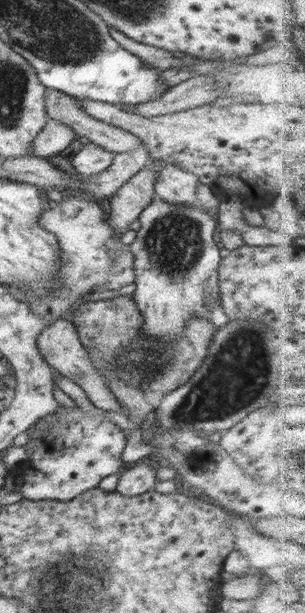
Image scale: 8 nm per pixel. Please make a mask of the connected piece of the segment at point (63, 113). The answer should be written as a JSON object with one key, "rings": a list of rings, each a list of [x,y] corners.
{"rings":[[[45,89],[44,109],[50,120],[71,127],[79,139],[94,143],[113,154],[131,152],[143,146],[139,137],[121,128],[113,128],[105,122],[95,120],[81,108],[76,97],[57,89]]]}

